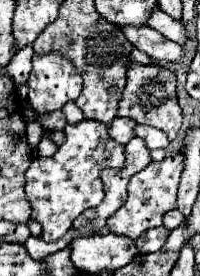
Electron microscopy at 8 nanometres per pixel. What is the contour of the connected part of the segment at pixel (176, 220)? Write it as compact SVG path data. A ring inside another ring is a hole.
M170 210L170 212L164 214L164 226L166 226L166 230L178 228L182 222L184 222L184 218L182 218L182 214L178 210Z

